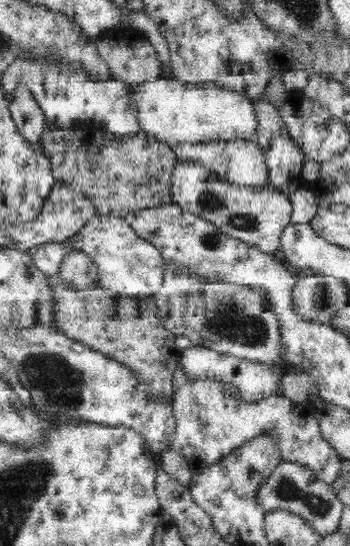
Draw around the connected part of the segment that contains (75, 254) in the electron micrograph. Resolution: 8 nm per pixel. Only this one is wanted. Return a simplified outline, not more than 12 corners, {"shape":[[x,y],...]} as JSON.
{"shape":[[67,249],[59,277],[91,289],[98,268],[87,252]]}

